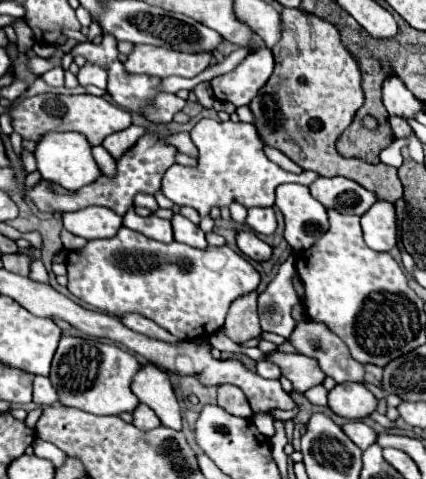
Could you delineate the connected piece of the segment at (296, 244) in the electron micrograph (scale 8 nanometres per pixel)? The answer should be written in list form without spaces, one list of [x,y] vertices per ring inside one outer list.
[[[282,184],[276,188],[276,206],[284,214],[284,238],[294,250],[306,250],[328,232],[328,212],[312,198],[308,186]]]

